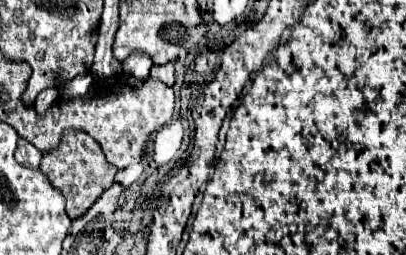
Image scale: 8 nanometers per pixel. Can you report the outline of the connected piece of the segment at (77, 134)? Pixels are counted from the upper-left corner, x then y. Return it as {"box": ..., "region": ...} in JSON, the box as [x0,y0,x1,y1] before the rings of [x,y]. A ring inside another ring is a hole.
{"box":[41,129,117,219],"region":[[[67,129],[61,143],[55,149],[43,153],[41,171],[47,175],[51,185],[65,195],[67,215],[71,219],[79,219],[99,199],[99,195],[113,185],[113,177],[117,173],[115,165],[103,157],[101,145],[87,133],[75,129]]]}

